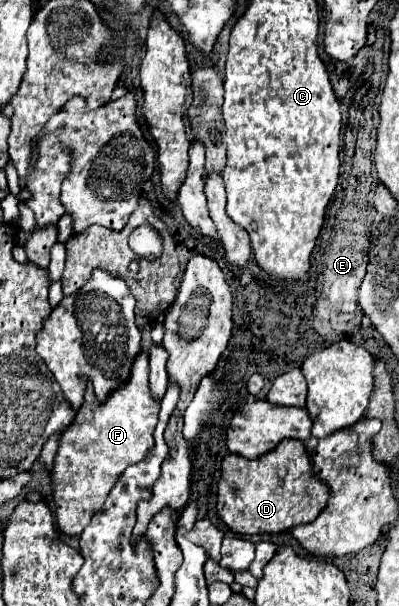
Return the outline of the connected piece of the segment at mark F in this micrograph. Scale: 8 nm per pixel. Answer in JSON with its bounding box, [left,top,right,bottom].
[52,351,160,535]

